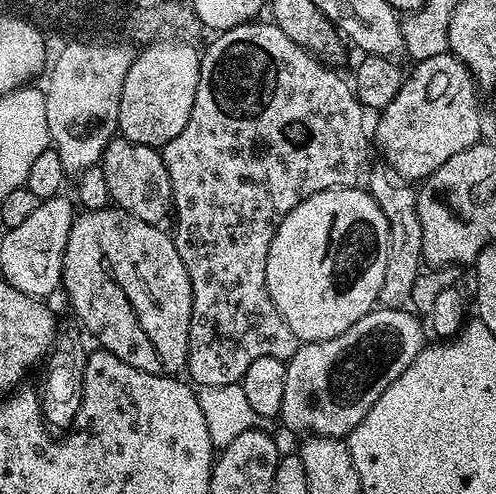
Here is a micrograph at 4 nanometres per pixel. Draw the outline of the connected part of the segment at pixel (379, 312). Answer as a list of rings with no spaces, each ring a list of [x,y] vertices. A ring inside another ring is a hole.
[[[380,307],[369,311],[366,317],[362,317],[346,333],[342,333],[337,339],[327,339],[317,343],[304,343],[294,353],[294,357],[287,360],[286,369],[286,394],[282,397],[282,409],[278,416],[279,422],[284,422],[292,431],[304,431],[314,435],[331,435],[333,437],[346,437],[366,417],[366,413],[382,397],[382,393],[403,373],[418,357],[418,353],[424,350],[424,327],[419,323],[411,310],[399,307]],[[344,362],[348,367],[360,367],[357,373],[356,392],[345,401],[344,407],[332,407],[332,367]]]

